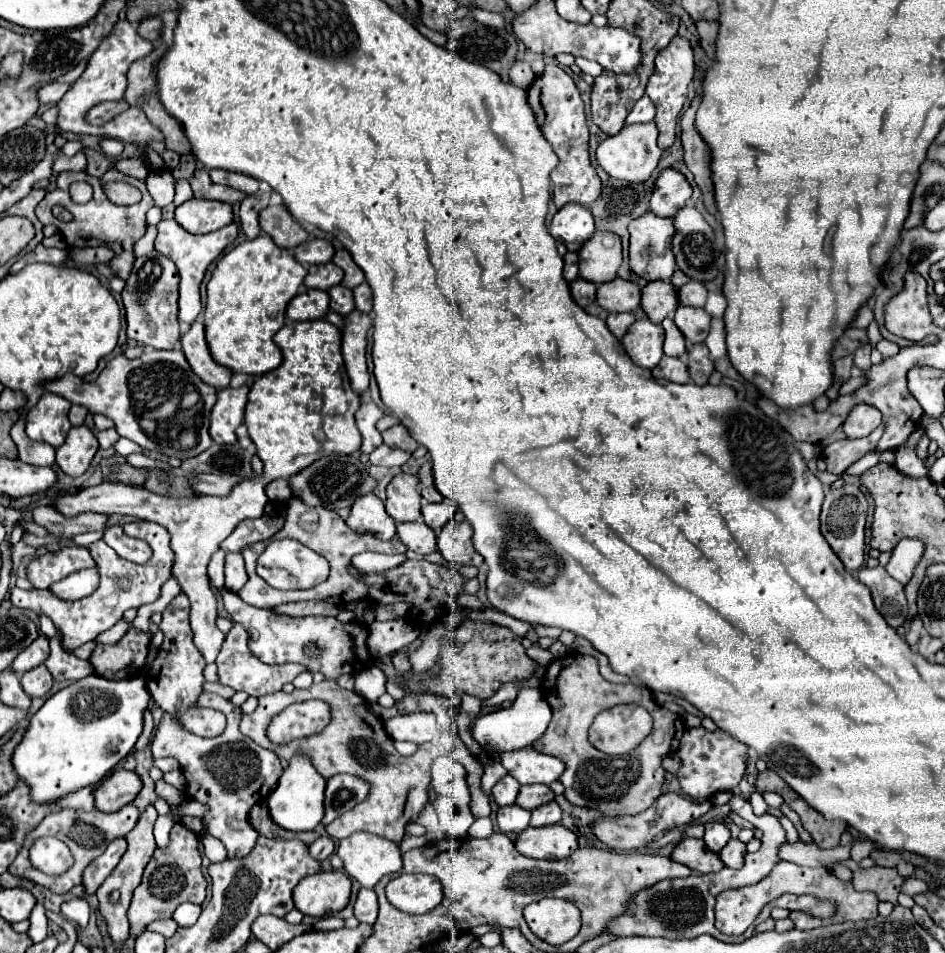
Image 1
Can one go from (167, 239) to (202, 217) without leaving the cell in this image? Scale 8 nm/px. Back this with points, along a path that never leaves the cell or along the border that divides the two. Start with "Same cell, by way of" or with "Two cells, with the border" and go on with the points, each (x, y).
Two cells, with the border (175, 218), (175, 221), (185, 231), (194, 234), (212, 233), (234, 222)

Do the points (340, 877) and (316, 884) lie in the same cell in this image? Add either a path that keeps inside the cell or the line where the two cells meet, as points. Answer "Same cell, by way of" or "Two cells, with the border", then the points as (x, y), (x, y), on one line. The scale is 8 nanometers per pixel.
Same cell, by way of (327, 878)

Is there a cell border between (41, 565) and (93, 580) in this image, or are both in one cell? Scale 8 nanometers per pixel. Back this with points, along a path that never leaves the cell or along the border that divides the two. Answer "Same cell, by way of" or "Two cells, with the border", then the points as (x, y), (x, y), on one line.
Two cells, with the border (50, 588), (53, 586), (53, 583), (58, 583), (59, 581), (66, 579), (68, 576), (71, 576), (73, 573), (76, 573), (77, 571), (96, 566)

